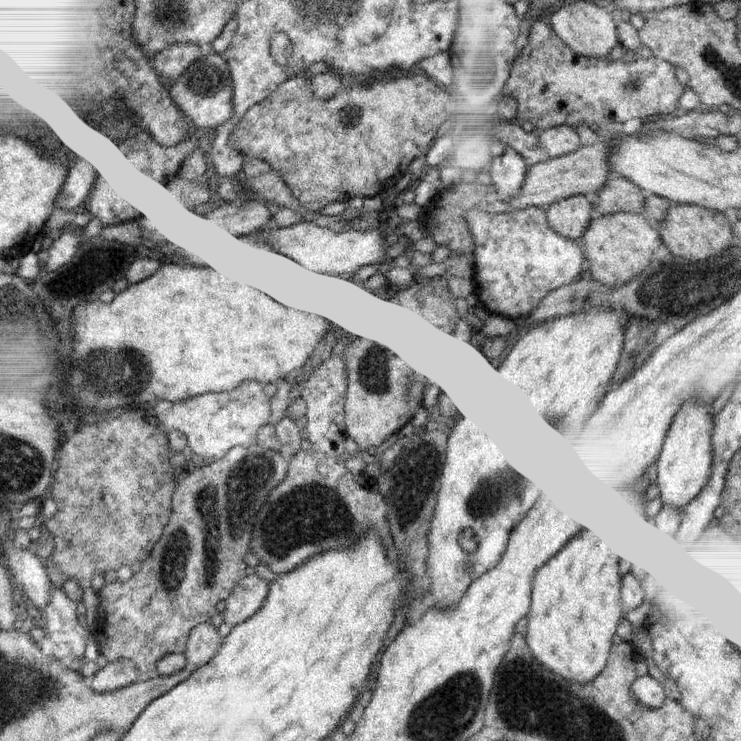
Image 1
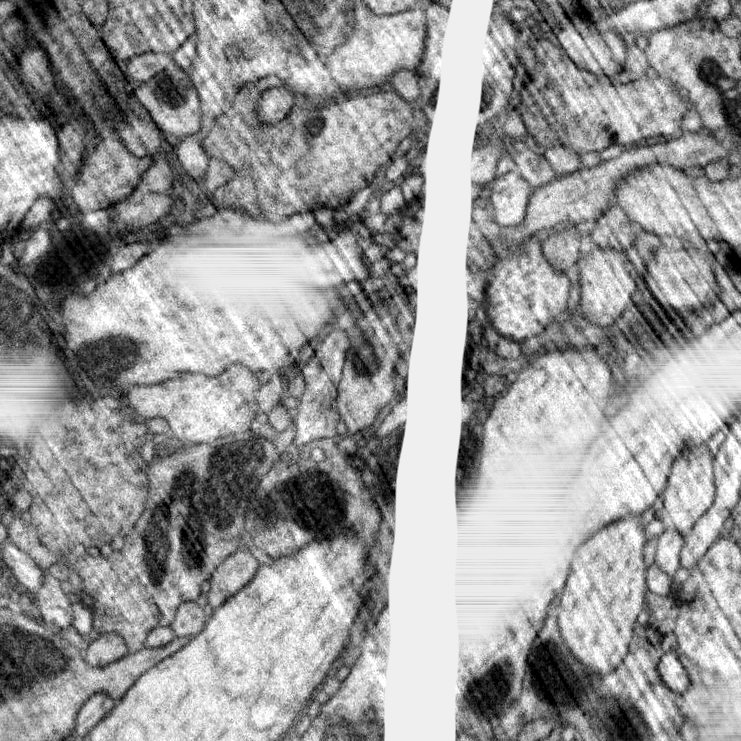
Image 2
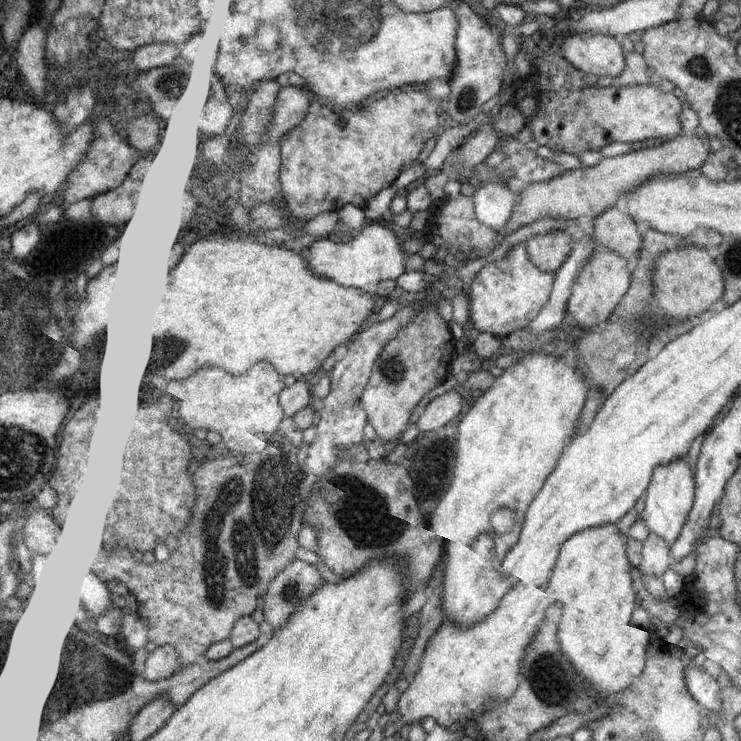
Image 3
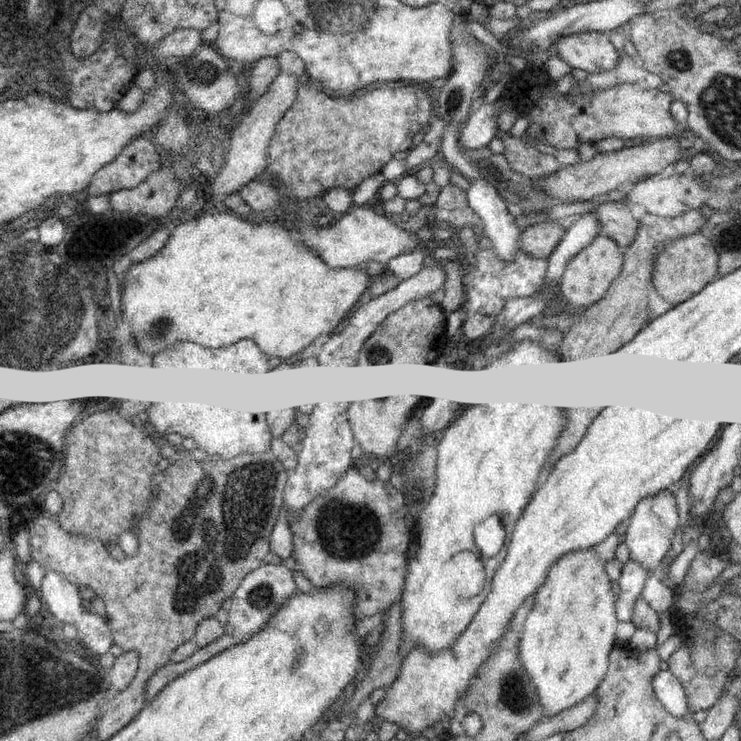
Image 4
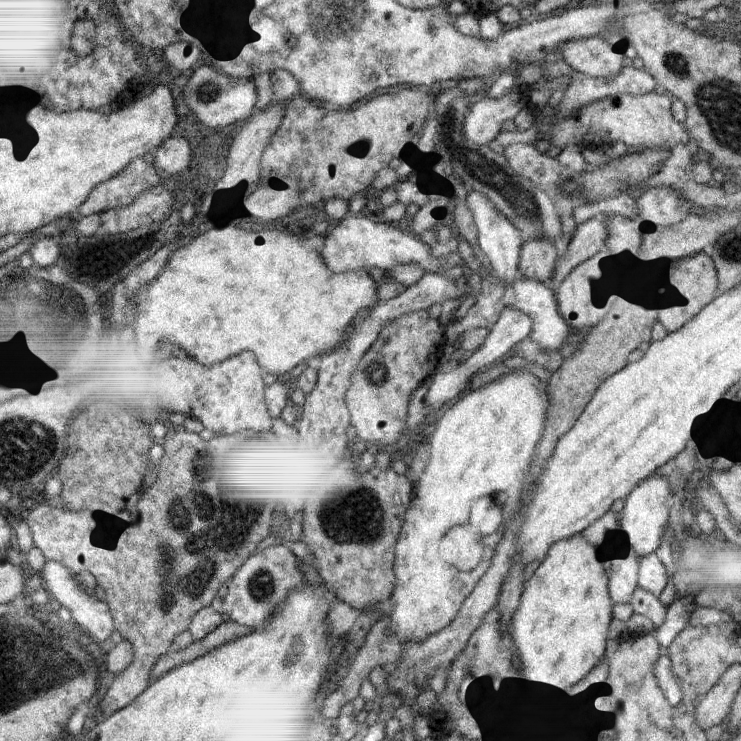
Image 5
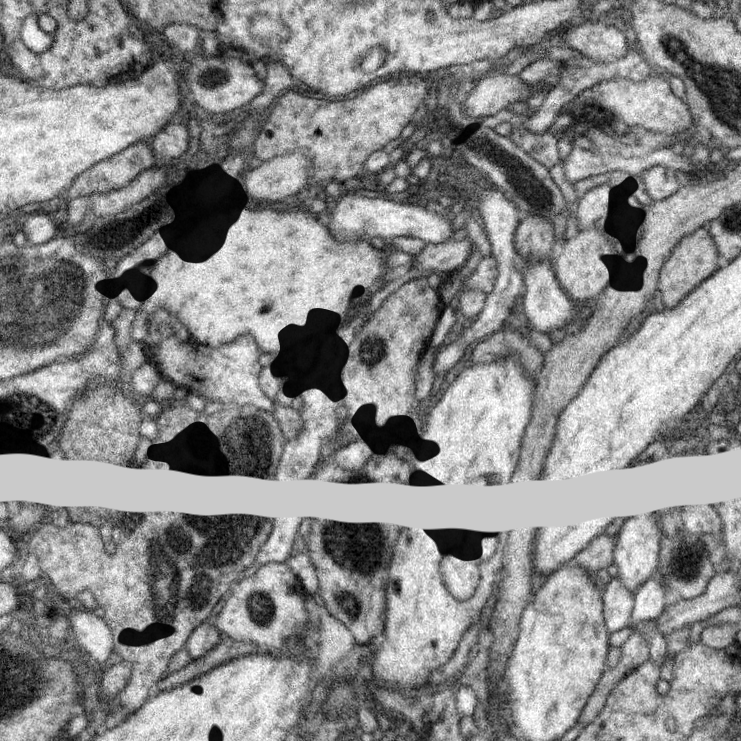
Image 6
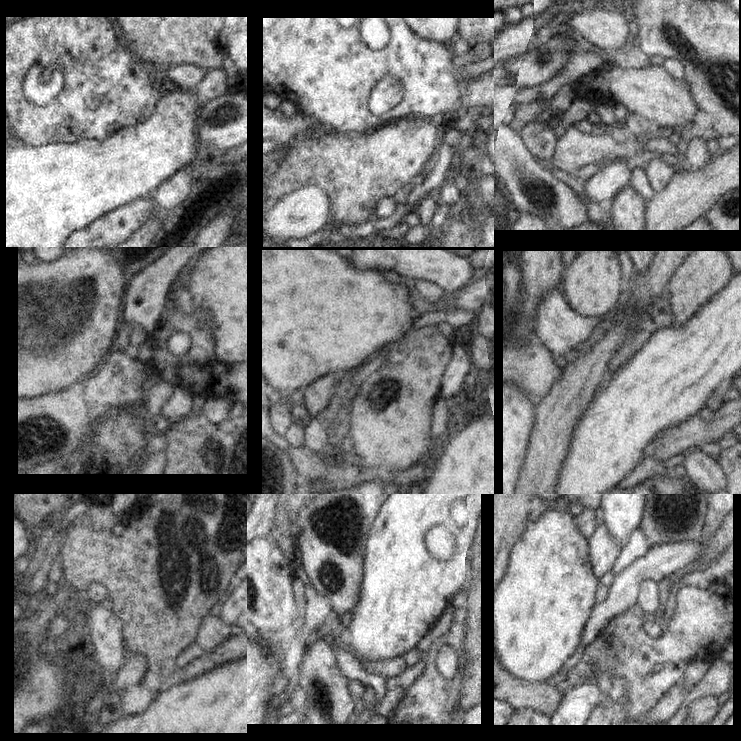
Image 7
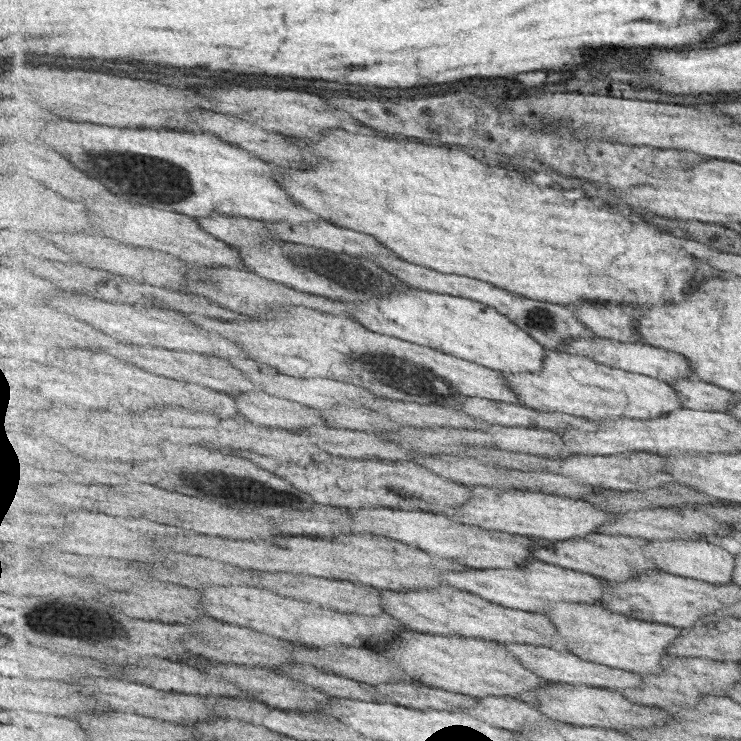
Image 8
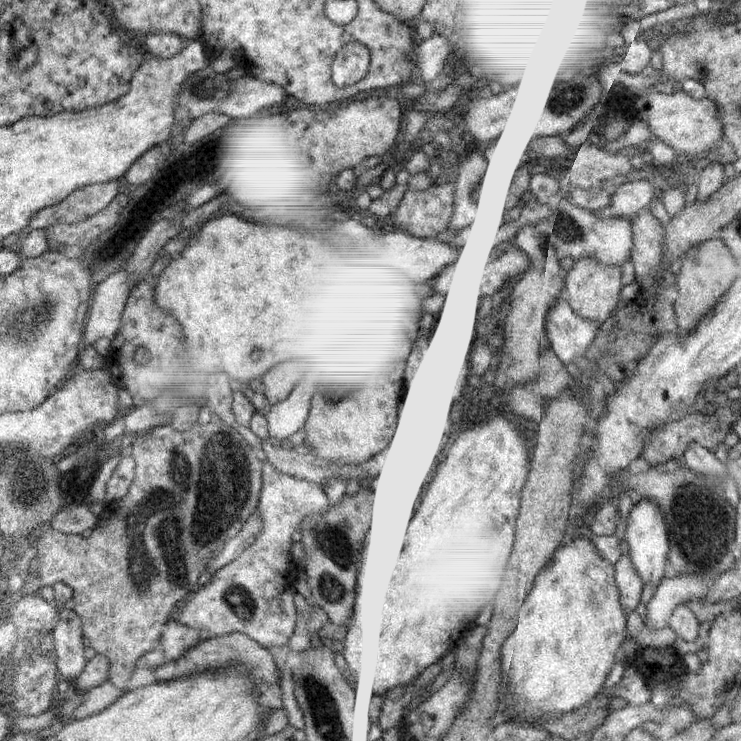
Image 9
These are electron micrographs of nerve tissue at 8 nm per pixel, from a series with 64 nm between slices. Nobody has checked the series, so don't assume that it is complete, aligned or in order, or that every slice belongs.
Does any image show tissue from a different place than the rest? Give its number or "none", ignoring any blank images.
8

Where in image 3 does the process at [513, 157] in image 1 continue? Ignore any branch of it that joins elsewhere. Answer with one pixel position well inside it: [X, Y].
[494, 205]

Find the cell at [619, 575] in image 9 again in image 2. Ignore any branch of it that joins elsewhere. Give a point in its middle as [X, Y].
[668, 555]

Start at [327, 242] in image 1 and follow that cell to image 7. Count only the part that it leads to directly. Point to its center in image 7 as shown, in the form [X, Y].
[432, 262]

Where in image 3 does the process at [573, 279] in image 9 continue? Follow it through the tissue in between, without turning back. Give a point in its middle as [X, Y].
[600, 289]

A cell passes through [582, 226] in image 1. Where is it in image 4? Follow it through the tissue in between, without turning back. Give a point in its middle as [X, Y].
[539, 240]

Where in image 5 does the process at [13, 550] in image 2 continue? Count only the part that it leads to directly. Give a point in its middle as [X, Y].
[85, 609]

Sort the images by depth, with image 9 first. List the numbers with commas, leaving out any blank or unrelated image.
9, 7, 6, 5, 4, 3, 2, 1

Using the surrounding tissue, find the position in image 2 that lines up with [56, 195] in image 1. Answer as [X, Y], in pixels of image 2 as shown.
[42, 182]

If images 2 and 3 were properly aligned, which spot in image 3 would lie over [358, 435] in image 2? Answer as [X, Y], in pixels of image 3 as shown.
[389, 438]

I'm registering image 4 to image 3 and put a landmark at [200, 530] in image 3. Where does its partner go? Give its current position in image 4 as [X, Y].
[173, 534]

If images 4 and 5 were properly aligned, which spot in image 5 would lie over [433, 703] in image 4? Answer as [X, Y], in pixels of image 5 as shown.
[434, 676]

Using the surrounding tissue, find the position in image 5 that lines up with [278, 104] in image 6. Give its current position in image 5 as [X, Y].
[278, 111]

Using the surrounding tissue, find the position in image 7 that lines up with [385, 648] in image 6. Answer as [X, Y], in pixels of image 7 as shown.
[370, 615]

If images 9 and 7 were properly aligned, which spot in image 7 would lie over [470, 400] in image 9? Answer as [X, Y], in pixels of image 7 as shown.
[468, 400]

